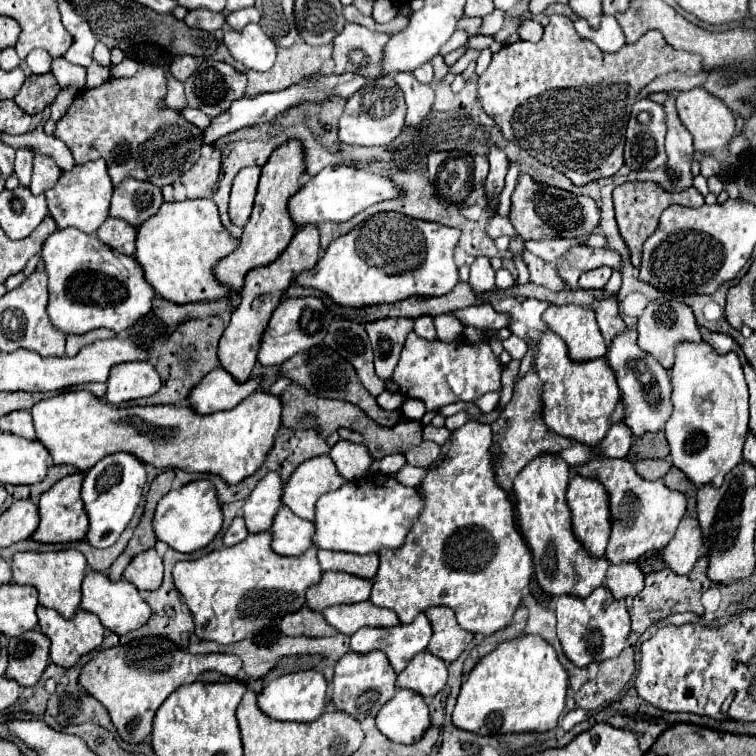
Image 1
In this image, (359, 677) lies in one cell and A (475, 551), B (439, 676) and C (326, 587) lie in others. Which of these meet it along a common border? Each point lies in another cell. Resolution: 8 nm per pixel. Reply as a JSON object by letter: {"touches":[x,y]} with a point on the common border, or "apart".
{"A":"apart","B":{"touches":[395,681]},"C":"apart"}

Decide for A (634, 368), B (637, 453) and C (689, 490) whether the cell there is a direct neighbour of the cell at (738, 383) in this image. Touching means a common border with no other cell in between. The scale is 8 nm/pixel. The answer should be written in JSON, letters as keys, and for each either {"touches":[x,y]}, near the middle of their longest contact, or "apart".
{"A":{"touches":[671,400]},"B":{"touches":[667,443]},"C":{"touches":[685,475]}}

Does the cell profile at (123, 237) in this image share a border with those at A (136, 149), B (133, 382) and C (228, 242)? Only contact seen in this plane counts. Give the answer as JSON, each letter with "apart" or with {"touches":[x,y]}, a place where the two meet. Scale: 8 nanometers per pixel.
{"A":"apart","B":"apart","C":{"touches":[135,242]}}

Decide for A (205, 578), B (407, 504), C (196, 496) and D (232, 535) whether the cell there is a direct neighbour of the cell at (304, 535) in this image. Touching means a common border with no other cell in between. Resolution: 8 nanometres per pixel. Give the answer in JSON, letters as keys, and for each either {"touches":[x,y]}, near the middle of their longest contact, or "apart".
{"A":{"touches":[285,555]},"B":{"touches":[313,532]},"C":"apart","D":"apart"}

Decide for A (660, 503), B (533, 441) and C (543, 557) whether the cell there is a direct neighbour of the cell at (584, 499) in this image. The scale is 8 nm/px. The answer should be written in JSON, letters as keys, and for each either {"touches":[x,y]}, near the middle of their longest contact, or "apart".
{"A":{"touches":[607,503]},"B":"apart","C":{"touches":[570,524]}}

